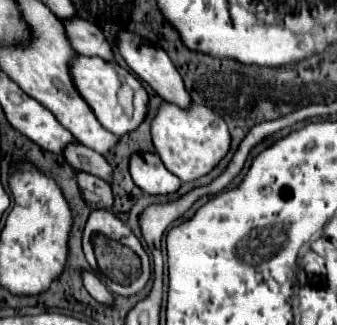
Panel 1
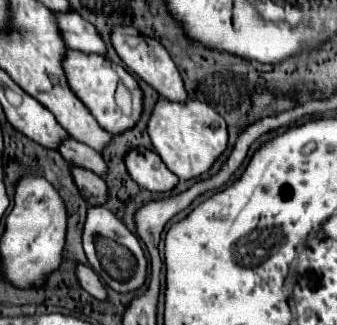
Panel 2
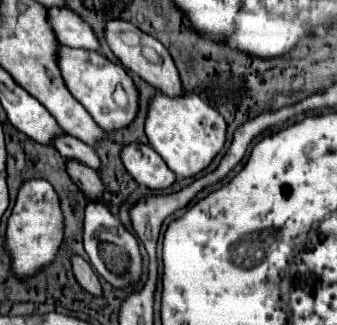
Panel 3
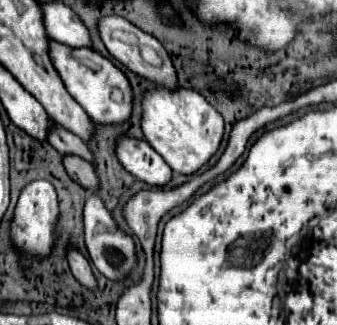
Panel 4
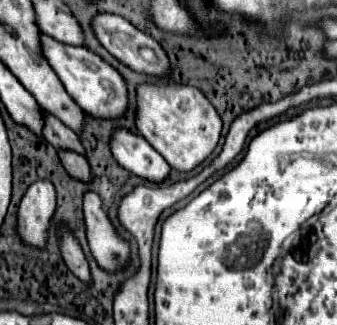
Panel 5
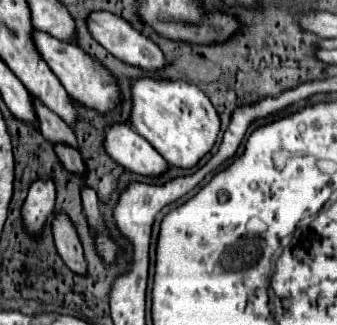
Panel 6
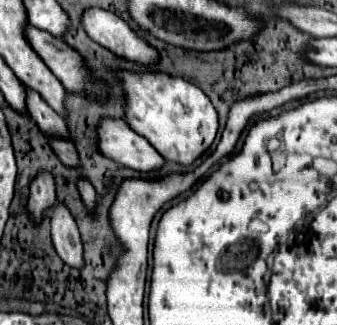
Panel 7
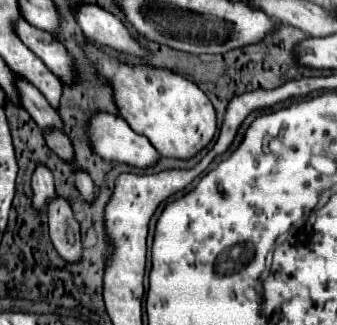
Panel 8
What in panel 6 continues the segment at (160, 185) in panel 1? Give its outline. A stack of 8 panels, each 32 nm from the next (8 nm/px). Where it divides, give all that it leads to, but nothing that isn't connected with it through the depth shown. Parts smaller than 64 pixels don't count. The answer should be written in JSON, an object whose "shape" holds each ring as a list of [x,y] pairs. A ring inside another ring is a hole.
{"shape":[[[122,122],[106,126],[104,150],[120,166],[140,176],[160,176],[168,168],[166,160],[150,146],[150,142]]]}

